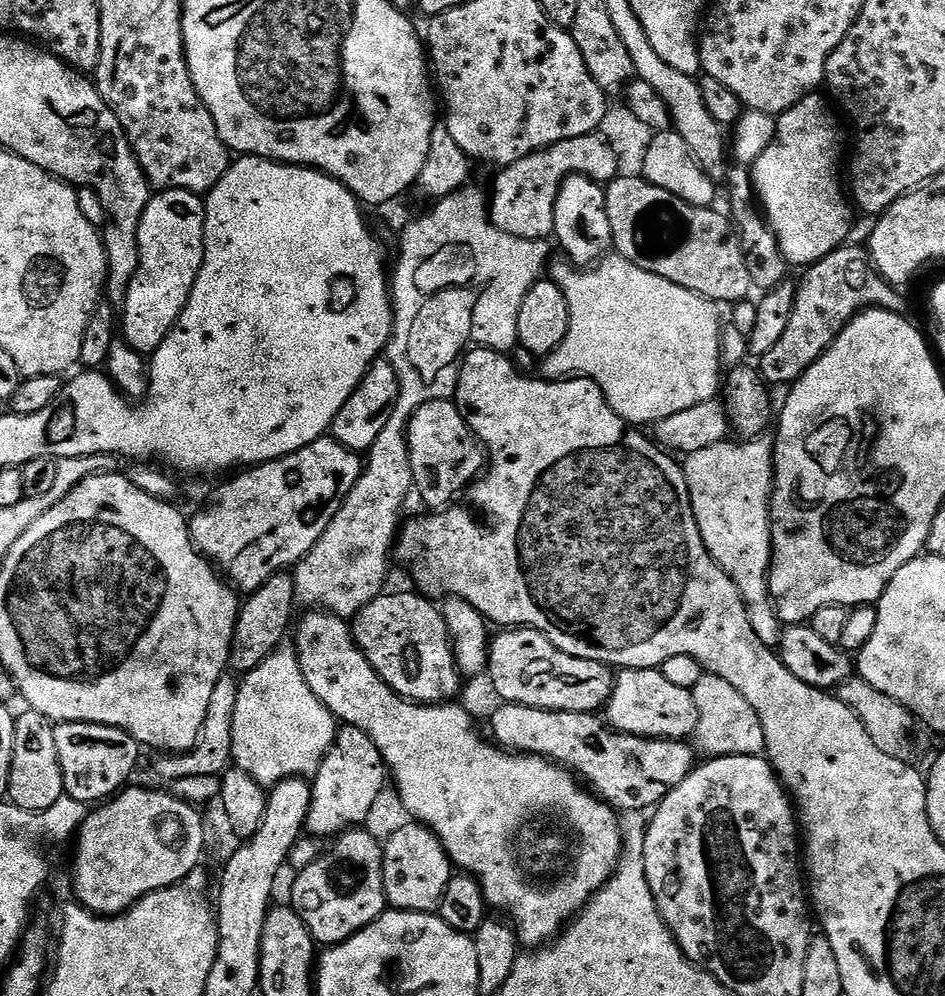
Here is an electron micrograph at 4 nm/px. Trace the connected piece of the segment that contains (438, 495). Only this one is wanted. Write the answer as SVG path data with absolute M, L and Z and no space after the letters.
M452 400L426 402L426 406L422 406L412 415L408 423L408 449L415 495L417 497L420 495L432 510L447 509L459 497L456 495L460 491L461 495L486 468L484 446L472 433L466 418L462 418L458 406Z

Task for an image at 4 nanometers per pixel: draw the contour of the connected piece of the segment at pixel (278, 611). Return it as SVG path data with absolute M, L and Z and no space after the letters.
M288 574L271 576L266 582L262 582L262 586L258 586L258 590L247 593L240 605L236 629L232 635L232 653L228 656L231 671L243 674L257 668L289 635L294 624L292 611L297 611L297 608L295 582Z

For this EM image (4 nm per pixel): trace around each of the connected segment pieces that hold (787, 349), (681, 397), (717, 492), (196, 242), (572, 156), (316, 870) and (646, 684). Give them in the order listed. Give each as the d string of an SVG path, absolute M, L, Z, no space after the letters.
M841 246L816 264L807 265L805 272L808 273L798 280L790 326L786 326L786 334L782 334L778 346L758 360L758 371L767 385L795 384L800 375L810 370L818 358L822 358L825 350L840 337L844 327L860 313L870 308L882 308L885 312L900 312L903 309L904 300L896 293L899 291L877 270L867 247L848 247Z
M609 254L587 270L569 266L567 263L564 263L565 265L554 264L551 265L551 268L553 268L550 276L561 291L564 292L566 302L569 304L569 329L566 331L566 336L562 339L561 344L543 357L543 379L583 378L585 380L593 380L602 390L606 402L610 402L613 410L633 426L644 426L640 424L655 426L662 418L670 418L672 414L682 414L682 410L690 410L690 406L698 406L698 402L717 399L718 393L722 388L722 372L720 374L720 368L722 369L720 352L722 323L720 324L719 310L721 309L715 303L697 293L684 289L680 285L675 285L674 282L667 281L666 278L659 277L658 274L648 273L646 270L640 269L634 262L628 261L626 257L622 257L619 254Z
M763 434L756 439L745 439L738 444L728 440L718 446L706 446L706 450L694 450L683 457L682 467L692 509L702 542L706 550L727 576L738 586L747 605L748 617L754 630L759 632L765 645L775 647L782 635L782 622L771 601L768 571L772 561L772 483L774 482L774 440Z
M177 188L157 191L148 201L138 226L138 270L122 305L122 340L136 352L151 354L162 346L168 331L178 322L190 298L190 290L194 290L194 282L204 261L204 206L205 201L197 193Z
M599 131L551 144L495 173L496 181L490 191L491 220L498 230L516 238L548 240L554 233L554 202L564 179L589 176L592 180L609 182L618 176L618 162L614 146Z
M345 830L331 841L328 856L312 860L292 884L291 907L320 946L341 944L370 926L386 911L384 893L384 850L368 830Z
M630 668L616 676L616 685L606 705L606 719L613 728L626 734L687 741L695 737L700 715L691 688L674 686L654 668Z

